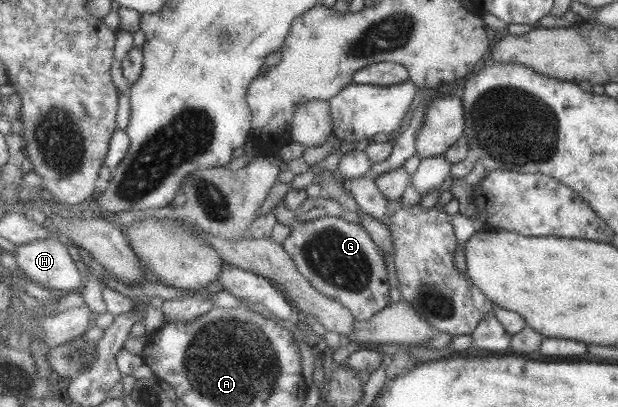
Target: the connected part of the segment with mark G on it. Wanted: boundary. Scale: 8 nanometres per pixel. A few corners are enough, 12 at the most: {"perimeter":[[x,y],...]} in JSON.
{"perimeter":[[297,221],[299,271],[365,321],[389,299],[383,249],[357,223]]}

